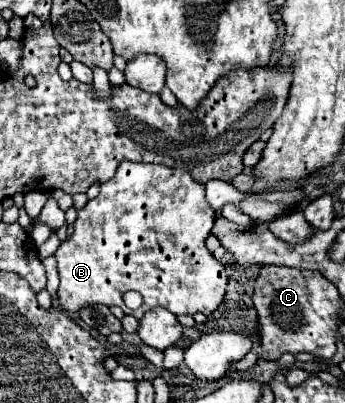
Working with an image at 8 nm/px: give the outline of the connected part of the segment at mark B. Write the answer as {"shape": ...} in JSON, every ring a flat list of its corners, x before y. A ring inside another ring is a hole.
{"shape":[[123,160,117,174,101,184,101,194,95,200,89,200,87,206,77,212,73,236,61,242,59,250,55,252,61,276,61,286,57,292,61,308,69,314,79,314,81,306,105,304,119,306,125,314,135,318,143,318,143,314,155,306,163,306,175,316,195,312,203,312,205,316,213,314,223,302,227,288,225,266,215,260,205,246,213,222,215,212,209,208,205,198,205,186,193,180,185,168],[127,290,135,290,143,296,141,308,129,310,121,302]]}

